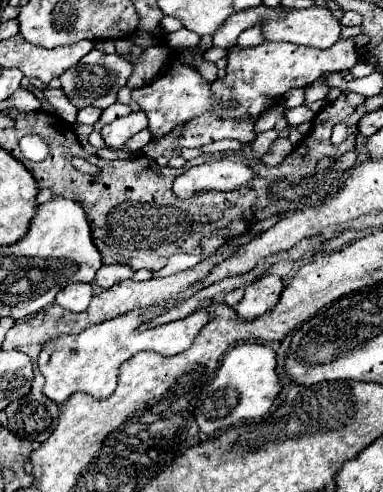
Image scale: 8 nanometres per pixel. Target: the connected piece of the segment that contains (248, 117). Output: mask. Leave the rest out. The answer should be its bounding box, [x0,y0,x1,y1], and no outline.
[178,38,358,148]

